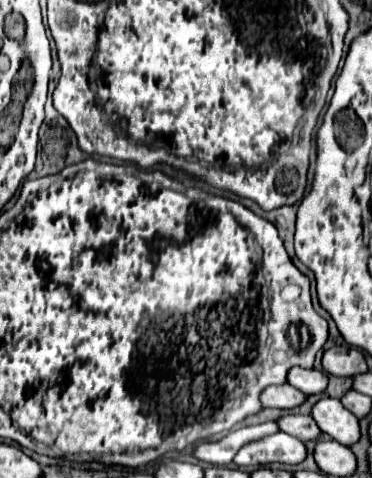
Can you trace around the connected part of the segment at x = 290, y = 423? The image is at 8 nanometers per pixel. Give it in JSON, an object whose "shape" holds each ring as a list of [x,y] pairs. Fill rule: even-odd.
{"shape":[[[284,415],[278,419],[278,425],[284,433],[288,433],[300,441],[318,441],[322,435],[316,421],[306,415]]]}

